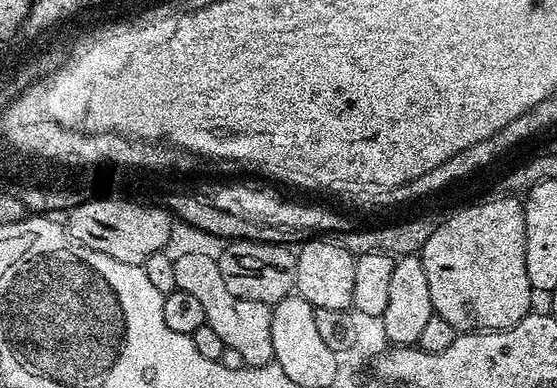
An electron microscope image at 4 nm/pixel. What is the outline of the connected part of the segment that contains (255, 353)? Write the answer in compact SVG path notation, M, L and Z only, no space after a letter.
M182 253L174 257L174 266L176 267L176 283L180 291L188 291L204 307L206 316L206 325L220 335L220 339L226 344L227 350L239 357L241 364L246 367L255 365L268 365L274 361L274 352L272 351L272 309L271 306L264 303L256 303L248 299L240 299L224 287L224 275L220 275L220 267L213 256L209 257L206 253Z

